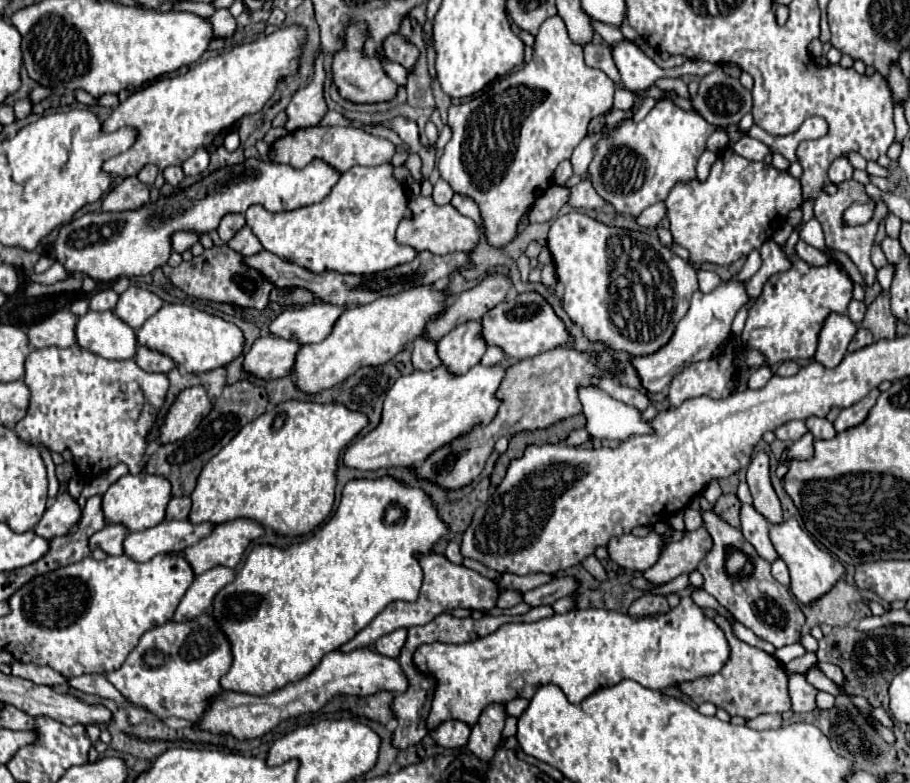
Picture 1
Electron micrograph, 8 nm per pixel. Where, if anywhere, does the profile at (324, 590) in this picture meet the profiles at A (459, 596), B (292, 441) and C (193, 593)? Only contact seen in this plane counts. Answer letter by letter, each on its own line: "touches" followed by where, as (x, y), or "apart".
A: touches (395, 600)
B: touches (318, 526)
C: touches (219, 590)

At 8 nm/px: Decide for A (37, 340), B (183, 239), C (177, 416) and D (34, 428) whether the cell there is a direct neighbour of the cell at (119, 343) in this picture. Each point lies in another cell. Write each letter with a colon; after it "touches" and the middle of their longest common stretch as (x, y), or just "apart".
A: touches (74, 331)
B: apart
C: apart
D: touches (102, 356)

